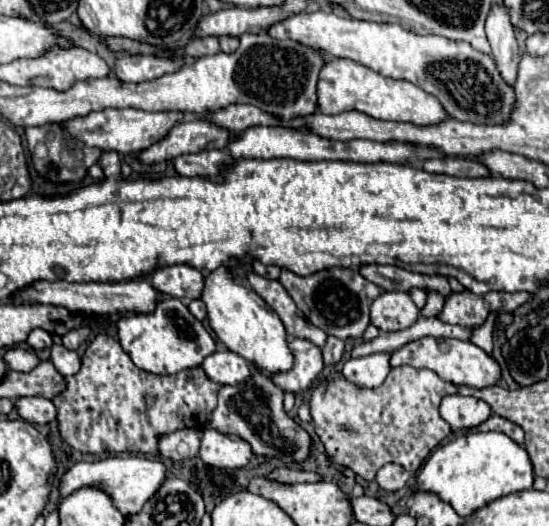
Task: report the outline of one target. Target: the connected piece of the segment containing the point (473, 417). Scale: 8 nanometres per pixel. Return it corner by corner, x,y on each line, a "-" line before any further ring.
448,395
442,399
440,415
444,421
450,423
454,431
462,431
462,429
472,429
484,423
492,415
492,409
488,403
474,397

